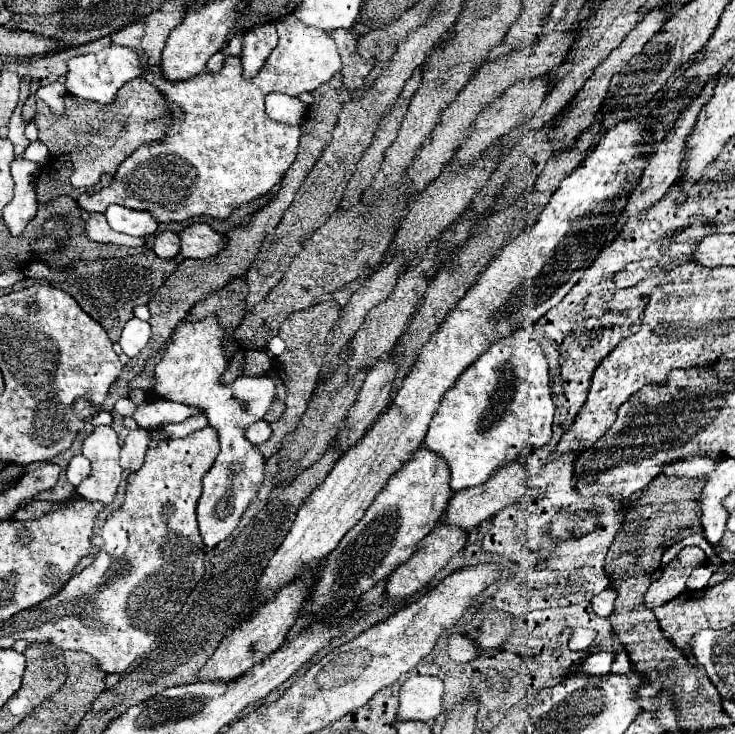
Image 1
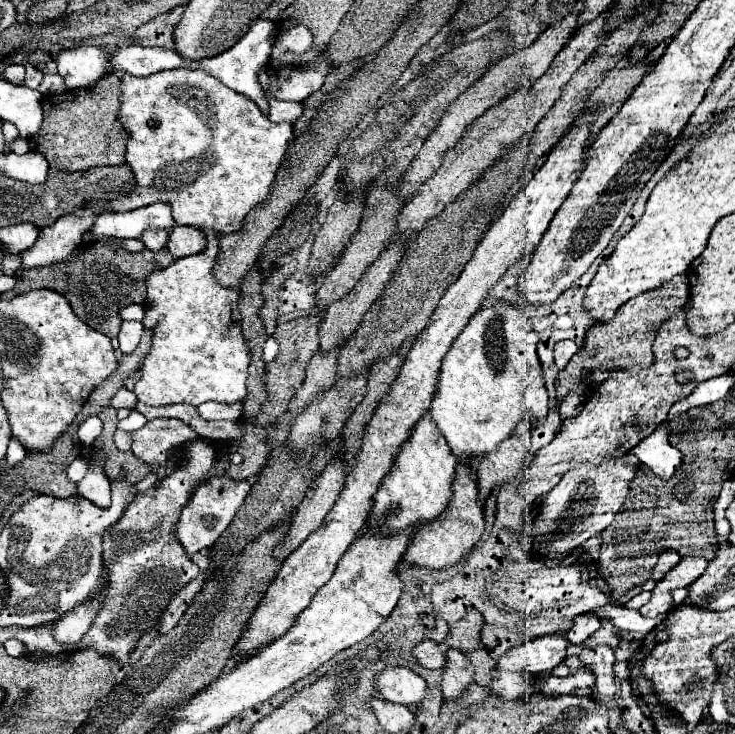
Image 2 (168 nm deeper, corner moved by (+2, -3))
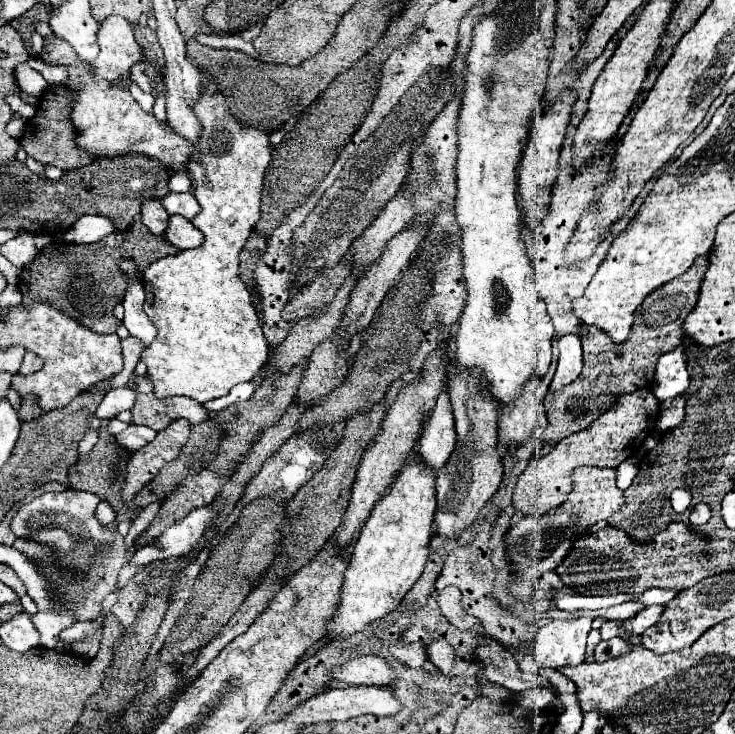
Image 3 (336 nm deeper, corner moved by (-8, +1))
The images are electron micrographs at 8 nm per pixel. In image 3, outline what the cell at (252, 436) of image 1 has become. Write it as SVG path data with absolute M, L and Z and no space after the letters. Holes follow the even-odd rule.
M131 375L129 385L137 393L137 401L131 409L133 423L151 427L153 431L165 429L175 419L187 419L189 423L201 423L207 421L209 415L203 409L201 403L189 399L189 397L169 397L169 399L157 399L153 393L151 379L147 375Z

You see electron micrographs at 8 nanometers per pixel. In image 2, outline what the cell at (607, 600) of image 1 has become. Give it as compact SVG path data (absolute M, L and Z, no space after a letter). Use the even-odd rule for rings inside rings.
M587 613L577 615L577 617L575 617L575 625L573 625L573 629L569 631L569 641L571 641L573 645L581 645L581 643L583 643L585 639L589 639L599 627L601 627L601 619L599 619L599 617L587 615Z

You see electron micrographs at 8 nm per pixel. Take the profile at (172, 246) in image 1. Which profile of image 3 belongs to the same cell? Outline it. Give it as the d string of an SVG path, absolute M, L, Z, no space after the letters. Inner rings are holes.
M147 199L141 205L141 221L153 235L163 235L167 229L167 211L163 209L159 199Z

